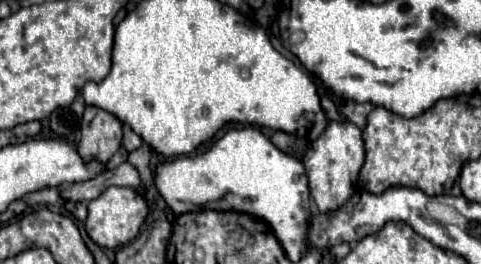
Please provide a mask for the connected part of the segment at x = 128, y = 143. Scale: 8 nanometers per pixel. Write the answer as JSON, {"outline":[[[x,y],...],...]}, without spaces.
{"outline":[[[124,124],[124,148],[128,150],[128,152],[132,152],[132,150],[136,150],[136,148],[140,148],[140,144],[142,144],[142,140],[140,140],[140,136],[128,126],[128,124]]]}

